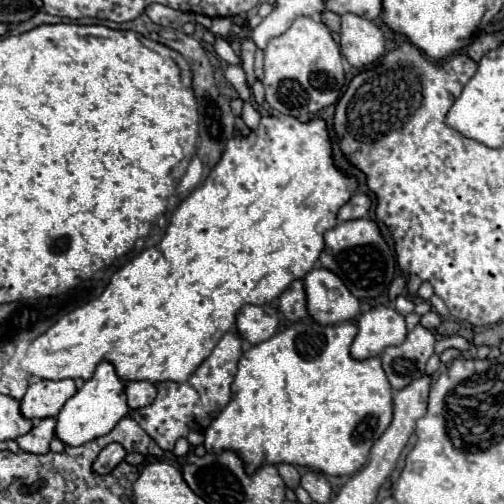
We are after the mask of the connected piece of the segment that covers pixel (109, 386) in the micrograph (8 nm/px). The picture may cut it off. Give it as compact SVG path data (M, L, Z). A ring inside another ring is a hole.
M101 361L95 369L95 375L85 381L85 385L59 411L55 433L65 445L83 445L99 435L107 435L127 413L129 405L125 395L125 383L117 377L115 367L109 361Z

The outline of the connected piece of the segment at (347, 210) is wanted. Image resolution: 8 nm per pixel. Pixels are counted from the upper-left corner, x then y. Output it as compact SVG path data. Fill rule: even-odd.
M355 193L337 213L339 221L349 221L349 219L361 219L369 213L371 209L371 199L367 193Z

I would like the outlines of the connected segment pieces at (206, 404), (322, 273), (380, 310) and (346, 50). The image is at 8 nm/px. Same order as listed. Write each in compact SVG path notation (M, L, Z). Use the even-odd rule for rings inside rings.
M235 331L225 333L217 347L211 351L211 355L193 371L193 375L185 383L157 383L157 397L153 405L133 411L133 419L147 431L149 437L155 439L155 443L159 443L161 449L173 451L173 445L179 437L187 437L189 431L205 431L211 421L227 407L227 403L231 401L231 383L241 353L241 337Z
M317 267L303 279L307 309L317 323L343 323L359 313L359 299L329 269Z
M379 305L363 313L357 321L359 333L351 345L351 355L355 359L379 357L385 347L403 343L407 329L405 317L395 309Z
M353 13L341 15L341 53L357 69L371 65L385 53L383 31L369 19Z

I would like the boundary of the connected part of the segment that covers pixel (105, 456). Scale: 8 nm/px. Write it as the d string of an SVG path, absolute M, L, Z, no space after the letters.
M111 443L111 445L107 445L107 447L99 453L99 457L97 457L97 461L93 463L93 467L95 467L97 473L105 475L105 473L109 473L113 467L117 467L117 465L125 459L125 455L127 455L127 451L125 451L119 443Z

